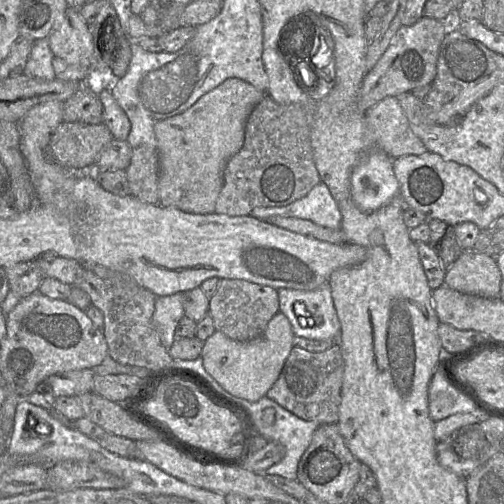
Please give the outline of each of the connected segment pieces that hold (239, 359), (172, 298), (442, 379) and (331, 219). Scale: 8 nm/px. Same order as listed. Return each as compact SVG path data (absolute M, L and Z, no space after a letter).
M281 312L272 317L263 335L251 341L235 341L222 332L215 331L204 341L201 353L203 366L227 392L235 397L256 402L266 396L278 379L294 347L294 336L288 318Z
M183 293L157 296L153 325L162 345L168 350L175 341L175 330L179 321L185 316L182 302Z
M445 353L429 383L428 409L434 423L458 413L476 411L468 396L459 391L449 378L453 359L454 357Z
M322 181L307 195L289 205L258 207L252 210L251 215L259 220L267 220L276 215L302 218L330 229L338 229L342 218L337 202Z

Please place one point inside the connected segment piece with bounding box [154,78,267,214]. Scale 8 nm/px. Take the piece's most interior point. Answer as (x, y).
(194, 147)

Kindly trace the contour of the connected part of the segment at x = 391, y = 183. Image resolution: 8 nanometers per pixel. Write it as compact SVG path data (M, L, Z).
M376 148L369 150L354 167L350 185L354 204L365 213L374 212L400 197L393 159Z

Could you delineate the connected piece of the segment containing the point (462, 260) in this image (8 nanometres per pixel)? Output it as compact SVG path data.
M463 251L458 259L446 268L444 285L464 294L497 299L501 289L501 272L496 257L474 251Z

